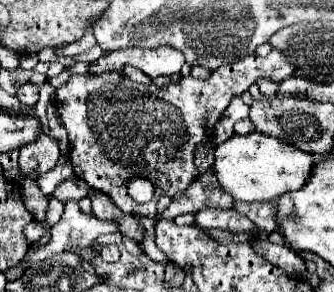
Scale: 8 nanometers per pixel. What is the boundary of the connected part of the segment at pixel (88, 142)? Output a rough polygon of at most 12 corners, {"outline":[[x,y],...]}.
{"outline":[[283,51],[157,87],[71,75],[55,107],[75,175],[121,211],[133,175],[177,197],[233,95]]}

